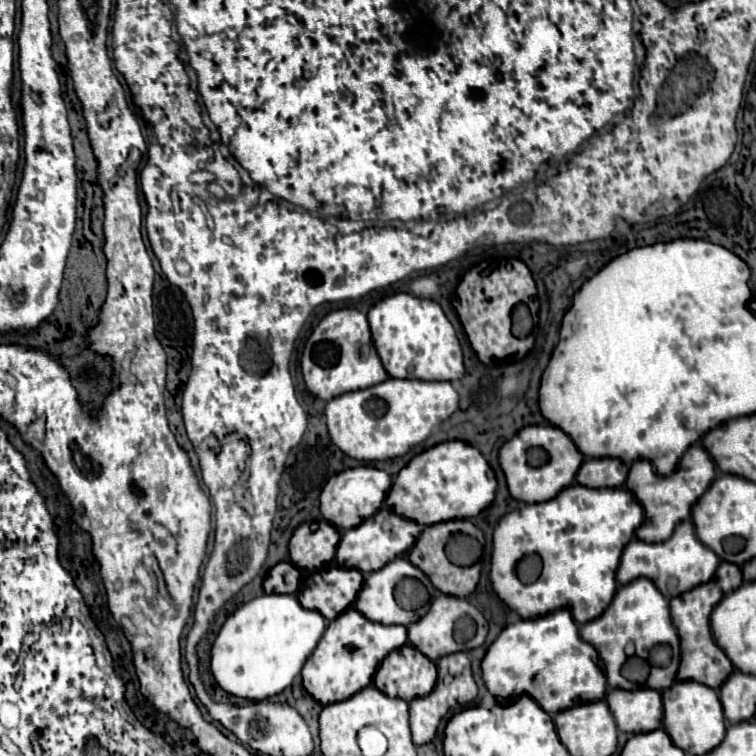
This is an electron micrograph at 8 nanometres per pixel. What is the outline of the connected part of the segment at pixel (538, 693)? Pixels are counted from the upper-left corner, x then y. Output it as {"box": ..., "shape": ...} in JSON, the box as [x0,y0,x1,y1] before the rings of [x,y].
{"box":[481,608,607,716],"shape":[[[565,608],[539,616],[539,620],[519,620],[501,630],[489,646],[481,670],[489,692],[501,704],[511,704],[527,694],[553,716],[579,704],[603,700],[607,690],[599,654],[591,644],[581,640],[579,628]]]}

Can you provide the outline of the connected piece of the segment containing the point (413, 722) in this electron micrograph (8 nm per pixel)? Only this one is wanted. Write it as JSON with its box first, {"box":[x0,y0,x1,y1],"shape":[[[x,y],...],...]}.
{"box":[409,652,477,746],"shape":[[[457,652],[451,656],[443,656],[443,660],[437,662],[437,670],[439,670],[439,678],[437,678],[437,686],[433,688],[431,694],[423,696],[423,698],[415,698],[409,702],[409,726],[411,726],[411,734],[413,734],[413,744],[415,746],[423,746],[429,744],[439,728],[441,718],[455,706],[463,706],[471,700],[475,700],[477,696],[477,684],[473,680],[471,674],[471,664],[465,652]]]}

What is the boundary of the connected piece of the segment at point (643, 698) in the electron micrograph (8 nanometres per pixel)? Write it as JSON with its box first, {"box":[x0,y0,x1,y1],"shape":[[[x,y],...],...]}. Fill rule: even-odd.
{"box":[607,688,663,734],"shape":[[[613,688],[607,694],[607,706],[625,734],[647,734],[661,728],[663,722],[663,700],[661,692],[651,688],[621,690]]]}

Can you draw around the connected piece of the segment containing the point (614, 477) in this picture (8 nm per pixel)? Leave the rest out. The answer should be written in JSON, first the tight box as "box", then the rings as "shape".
{"box":[575,458,629,488],"shape":[[[599,458],[599,460],[585,460],[575,480],[587,488],[615,488],[625,484],[627,474],[629,468],[623,460]]]}

